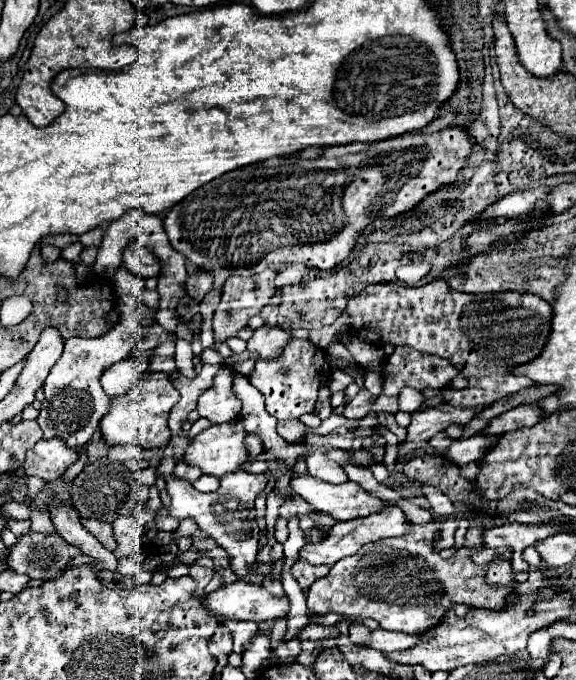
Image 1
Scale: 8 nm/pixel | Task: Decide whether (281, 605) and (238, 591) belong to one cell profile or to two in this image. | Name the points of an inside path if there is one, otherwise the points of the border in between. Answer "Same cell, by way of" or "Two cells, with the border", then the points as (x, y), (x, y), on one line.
Same cell, by way of (262, 600)

